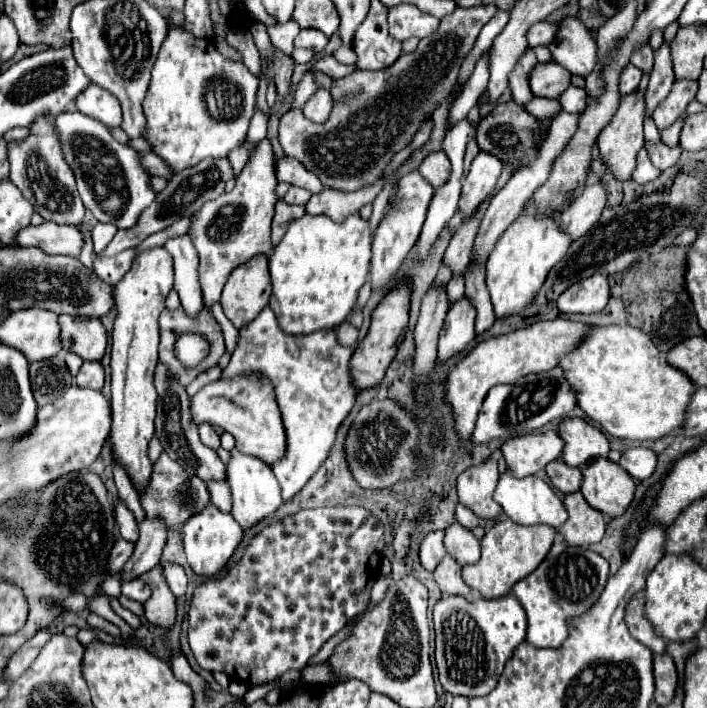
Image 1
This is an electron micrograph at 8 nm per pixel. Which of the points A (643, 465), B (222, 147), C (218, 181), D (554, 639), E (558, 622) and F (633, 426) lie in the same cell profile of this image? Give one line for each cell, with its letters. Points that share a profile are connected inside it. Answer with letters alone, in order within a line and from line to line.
A
B
C
D E
F

